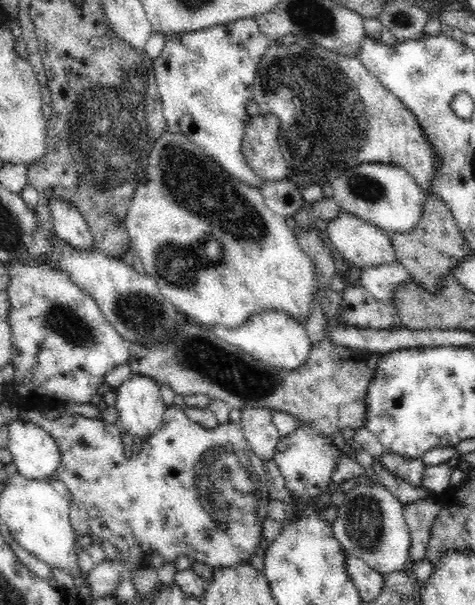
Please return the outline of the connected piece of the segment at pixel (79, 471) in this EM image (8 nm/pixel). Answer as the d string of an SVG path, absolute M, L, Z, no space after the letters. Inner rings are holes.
M172 405L165 410L161 427L153 432L141 442L142 448L136 455L130 454L130 447L124 445L124 440L120 438L120 430L118 423L106 423L103 419L94 419L84 417L82 415L68 415L61 412L59 418L49 420L46 416L42 416L40 409L25 408L19 411L18 418L25 421L40 425L40 428L46 429L51 433L55 440L59 443L59 449L62 459L60 460L59 470L54 474L54 479L62 480L70 491L71 501L85 506L89 514L89 530L95 538L101 538L105 543L114 545L117 551L122 554L122 564L129 569L141 569L142 567L160 568L164 564L174 562L180 556L188 556L193 562L202 562L206 566L212 566L214 569L230 568L240 563L248 563L252 556L256 555L258 544L262 540L262 520L267 518L268 502L268 479L266 478L266 470L262 459L256 456L248 443L243 428L240 424L231 422L220 423L216 428L207 429L199 424L192 422L188 415L184 412L183 407Z

